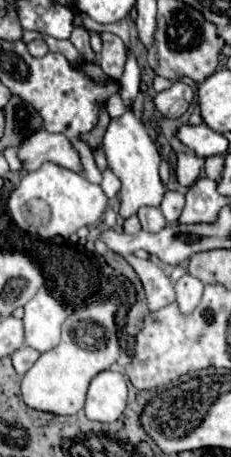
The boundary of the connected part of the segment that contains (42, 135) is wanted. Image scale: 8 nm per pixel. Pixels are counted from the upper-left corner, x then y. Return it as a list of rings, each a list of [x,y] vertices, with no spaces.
[[[44,129],[36,131],[24,147],[18,147],[18,157],[22,159],[26,171],[36,171],[46,161],[76,173],[82,171],[82,161],[74,145],[62,133],[48,133]]]

